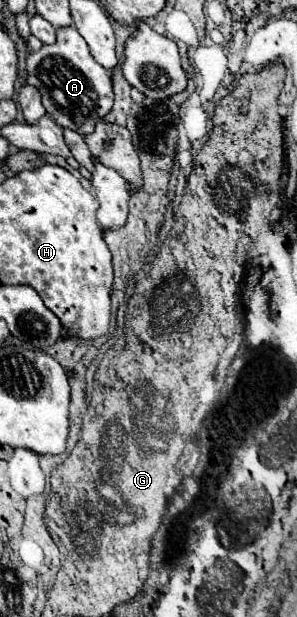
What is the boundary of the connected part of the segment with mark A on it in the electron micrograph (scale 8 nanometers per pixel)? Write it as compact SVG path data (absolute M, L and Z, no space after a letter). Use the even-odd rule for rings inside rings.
M75 26L59 28L57 42L43 46L37 52L27 56L27 80L25 84L33 86L41 94L41 102L49 116L61 126L75 130L83 136L95 130L95 124L109 114L113 108L113 88L111 74L99 66L89 54L89 46Z

